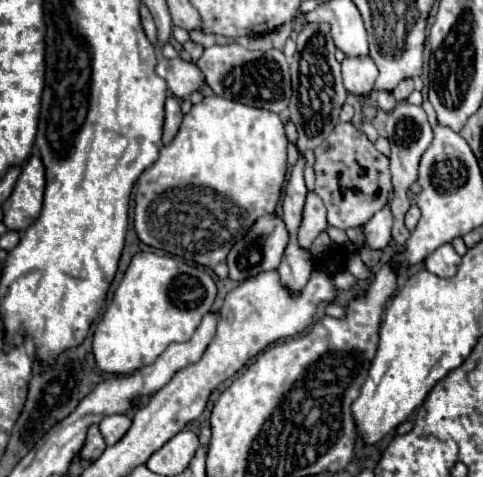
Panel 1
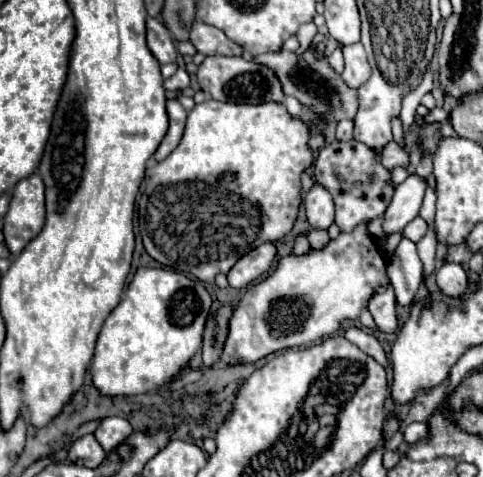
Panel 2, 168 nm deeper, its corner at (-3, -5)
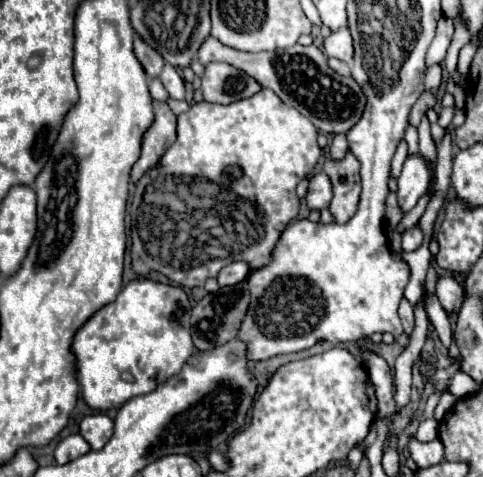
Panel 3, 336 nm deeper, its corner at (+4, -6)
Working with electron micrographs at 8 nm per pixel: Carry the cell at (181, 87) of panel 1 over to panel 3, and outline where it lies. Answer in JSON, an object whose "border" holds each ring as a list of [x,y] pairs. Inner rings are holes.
{"border":[[[166,64],[166,66],[164,66],[164,70],[162,70],[162,74],[160,74],[160,80],[162,80],[164,88],[168,90],[170,98],[184,100],[186,90],[184,90],[184,80],[182,80],[182,76],[180,76],[178,68],[174,68],[172,64]]]}

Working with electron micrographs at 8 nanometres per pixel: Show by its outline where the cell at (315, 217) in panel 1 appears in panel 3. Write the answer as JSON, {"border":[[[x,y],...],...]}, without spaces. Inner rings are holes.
{"border":[[[316,174],[310,178],[310,186],[308,186],[308,194],[306,194],[306,204],[308,210],[324,210],[328,208],[332,200],[332,184],[324,174]]]}

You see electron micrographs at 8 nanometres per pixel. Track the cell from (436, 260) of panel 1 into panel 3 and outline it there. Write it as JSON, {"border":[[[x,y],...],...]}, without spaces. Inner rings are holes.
{"border":[[[440,276],[436,282],[436,296],[446,312],[458,312],[464,302],[464,290],[454,276]]]}

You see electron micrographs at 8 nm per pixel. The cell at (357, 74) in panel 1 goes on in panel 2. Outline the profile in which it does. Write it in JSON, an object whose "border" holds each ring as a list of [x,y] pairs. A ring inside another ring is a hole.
{"border":[[[361,43],[343,45],[341,51],[343,51],[343,57],[345,57],[343,79],[351,87],[361,87],[369,79],[369,75],[371,75],[371,69],[367,65],[367,55],[365,55],[363,45]]]}

